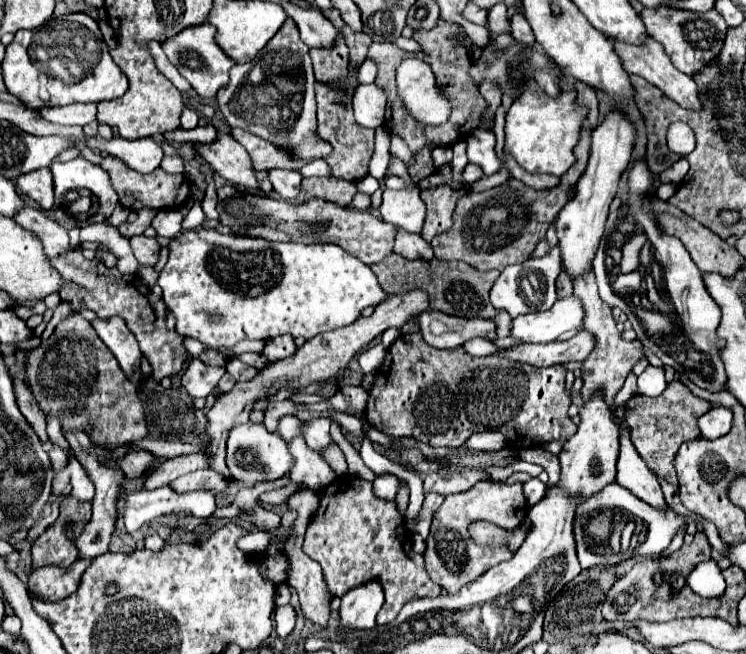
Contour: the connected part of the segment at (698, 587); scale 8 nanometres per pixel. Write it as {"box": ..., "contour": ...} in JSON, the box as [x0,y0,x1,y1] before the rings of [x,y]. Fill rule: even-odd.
{"box":[686,559,726,599],"contour":[[[714,559],[698,563],[694,571],[686,577],[686,583],[696,595],[706,599],[712,599],[712,597],[718,599],[720,595],[724,595],[724,589],[726,589],[726,581]]]}

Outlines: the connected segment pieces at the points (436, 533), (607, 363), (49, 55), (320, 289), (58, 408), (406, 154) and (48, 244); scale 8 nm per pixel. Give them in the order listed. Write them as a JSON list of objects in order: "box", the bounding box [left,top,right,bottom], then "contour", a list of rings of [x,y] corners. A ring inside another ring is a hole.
[{"box":[424,481,528,593],"contour":[[[480,481],[472,489],[456,495],[448,495],[440,509],[434,513],[430,535],[426,539],[424,565],[434,583],[438,583],[446,593],[458,593],[466,583],[478,579],[486,569],[498,565],[504,559],[512,559],[508,547],[482,547],[472,541],[468,527],[474,521],[490,521],[506,531],[518,527],[528,517],[528,503],[522,493],[522,485],[506,483],[486,483]]]},{"box":[574,271,644,409],"contour":[[[588,271],[588,275],[584,275],[584,279],[576,279],[574,283],[574,295],[578,295],[584,303],[584,311],[586,311],[586,317],[584,317],[584,327],[586,331],[594,333],[596,339],[598,339],[598,345],[596,349],[592,351],[592,355],[582,363],[582,377],[584,377],[584,387],[582,387],[582,399],[588,401],[590,399],[590,393],[594,393],[596,389],[602,389],[604,391],[604,399],[608,401],[608,405],[614,409],[612,401],[614,401],[614,395],[620,391],[620,387],[624,385],[628,373],[632,371],[632,367],[644,357],[644,351],[642,351],[642,343],[636,339],[634,343],[632,341],[624,341],[622,339],[622,333],[616,329],[616,321],[612,317],[612,309],[608,307],[608,303],[604,303],[598,295],[598,287],[596,287],[596,277],[594,277],[594,271]]]},{"box":[2,13,128,111],"contour":[[[70,13],[60,19],[50,19],[46,27],[18,31],[6,47],[2,75],[8,93],[32,111],[70,103],[100,103],[116,99],[128,89],[128,77],[112,61],[96,19],[86,13]],[[52,73],[56,73],[56,77]]]},{"box":[158,227,388,349],"contour":[[[204,227],[184,231],[170,243],[170,257],[160,273],[158,285],[162,287],[168,311],[176,317],[176,333],[198,339],[212,349],[232,347],[242,339],[272,339],[286,333],[312,339],[320,333],[354,323],[364,307],[374,307],[388,297],[368,265],[348,255],[338,245],[272,243]]]},{"box":[26,313,146,449],"contour":[[[78,313],[70,315],[68,319],[64,319],[64,321],[54,329],[54,333],[52,333],[52,337],[50,337],[48,341],[44,341],[40,347],[36,347],[34,351],[28,353],[28,357],[26,357],[26,377],[28,377],[28,383],[30,383],[32,395],[36,395],[36,401],[38,401],[38,405],[40,405],[40,409],[42,409],[44,413],[52,411],[52,413],[60,419],[60,425],[64,425],[64,427],[76,427],[76,429],[80,429],[80,431],[86,431],[86,429],[90,427],[88,423],[92,421],[94,425],[90,427],[88,435],[92,437],[94,443],[102,443],[102,445],[106,445],[108,449],[116,449],[116,447],[120,447],[120,445],[126,445],[126,443],[130,443],[130,441],[136,441],[136,439],[146,437],[146,415],[144,415],[144,407],[142,407],[142,401],[140,401],[140,397],[138,397],[136,385],[122,373],[116,357],[114,357],[114,355],[110,353],[110,349],[100,341],[100,337],[96,335],[96,331],[94,331],[94,327],[90,325],[90,321],[82,319]]]},{"box":[390,135,412,163],"contour":[[[392,135],[392,145],[390,145],[390,151],[392,151],[394,155],[398,155],[404,163],[408,163],[408,161],[412,159],[412,151],[408,149],[408,145],[406,145],[404,141],[400,141],[400,139],[398,139],[398,135]]]},{"box":[14,207,82,257],"contour":[[[26,207],[24,211],[20,211],[14,217],[14,221],[20,223],[20,227],[24,227],[24,229],[34,231],[38,235],[38,239],[44,243],[44,251],[50,257],[60,257],[68,251],[76,251],[76,249],[80,251],[82,249],[80,245],[72,245],[70,237],[68,237],[68,231],[64,227],[60,227],[54,219],[50,219],[40,209]]]}]

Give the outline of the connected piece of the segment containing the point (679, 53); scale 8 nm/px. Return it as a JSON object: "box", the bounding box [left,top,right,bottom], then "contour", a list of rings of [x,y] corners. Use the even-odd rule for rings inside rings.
{"box":[640,7,728,75],"contour":[[[658,7],[658,9],[642,9],[640,15],[644,19],[644,25],[650,37],[664,45],[674,67],[686,75],[696,75],[696,71],[702,71],[722,51],[724,35],[728,27],[724,23],[724,17],[718,11],[708,11],[702,15],[702,13],[692,13],[692,11]]]}

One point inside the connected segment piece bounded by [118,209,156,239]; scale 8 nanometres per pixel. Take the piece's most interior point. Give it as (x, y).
(138, 221)

